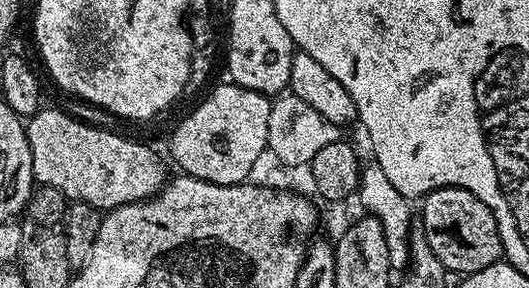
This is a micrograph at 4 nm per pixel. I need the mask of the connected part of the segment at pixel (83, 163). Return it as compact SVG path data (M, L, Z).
M41 108L25 125L36 183L57 188L71 202L84 202L106 212L153 198L168 181L162 160L145 143L114 134L111 128L80 122L63 109Z

